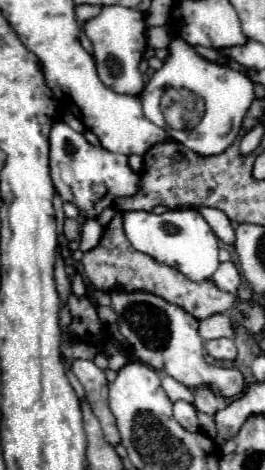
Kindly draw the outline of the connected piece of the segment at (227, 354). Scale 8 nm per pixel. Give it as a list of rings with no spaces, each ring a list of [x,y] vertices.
[[[216,338],[216,340],[208,340],[204,346],[206,346],[206,352],[208,352],[214,360],[220,360],[220,362],[234,360],[236,354],[238,354],[238,348],[236,348],[236,344],[234,344],[232,338]]]

